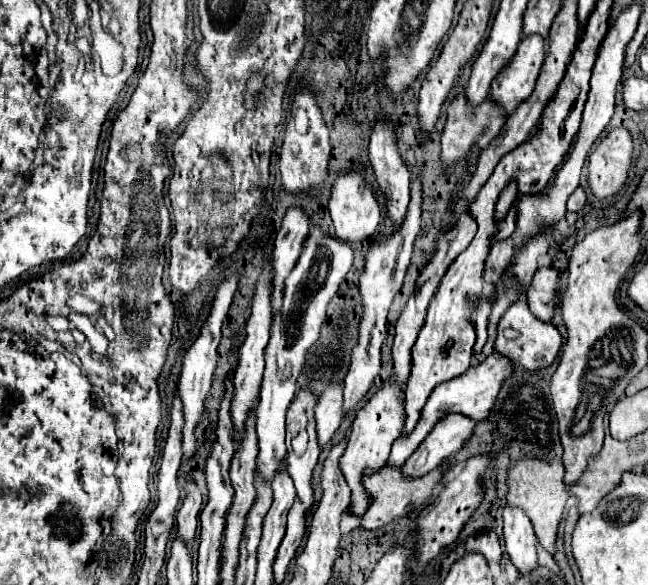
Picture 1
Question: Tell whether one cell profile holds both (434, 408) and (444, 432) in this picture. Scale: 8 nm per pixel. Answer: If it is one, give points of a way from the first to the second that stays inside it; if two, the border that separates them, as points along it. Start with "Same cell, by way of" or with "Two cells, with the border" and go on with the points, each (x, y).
Two cells, with the border (412, 455), (426, 439), (426, 436), (436, 427), (436, 424), (440, 423), (446, 416), (462, 415), (467, 419), (476, 421)

